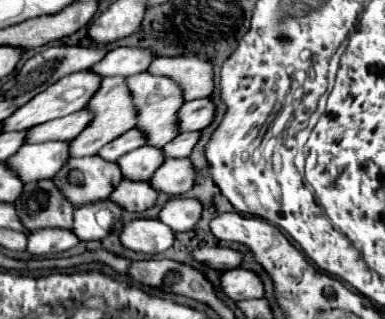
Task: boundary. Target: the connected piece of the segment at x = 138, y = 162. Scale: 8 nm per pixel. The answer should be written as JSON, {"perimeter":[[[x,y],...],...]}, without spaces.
{"perimeter":[[[144,145],[144,147],[120,157],[118,165],[124,171],[126,179],[148,181],[150,175],[156,173],[156,169],[160,167],[162,161],[164,161],[164,155],[160,155],[160,147]]]}

